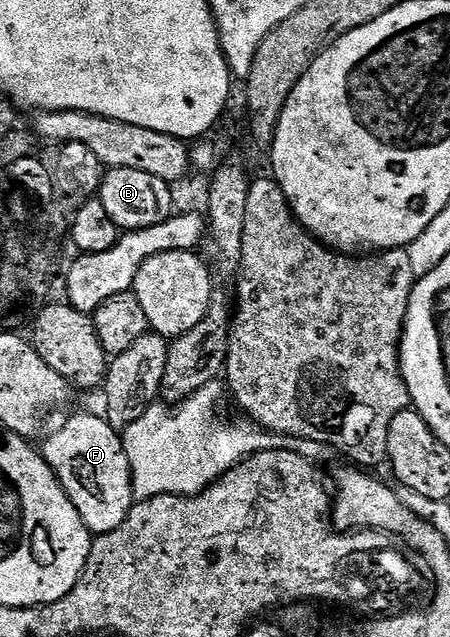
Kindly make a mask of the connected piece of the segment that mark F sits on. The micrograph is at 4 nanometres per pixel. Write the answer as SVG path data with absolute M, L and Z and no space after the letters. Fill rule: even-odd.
M73 415L43 446L43 454L47 465L57 475L57 480L61 482L62 489L67 493L67 497L79 509L79 517L87 525L87 529L94 536L103 533L111 533L111 529L119 529L127 517L127 513L132 509L135 496L133 493L133 470L129 467L127 453L122 436L114 427L109 424L109 420L97 415Z

